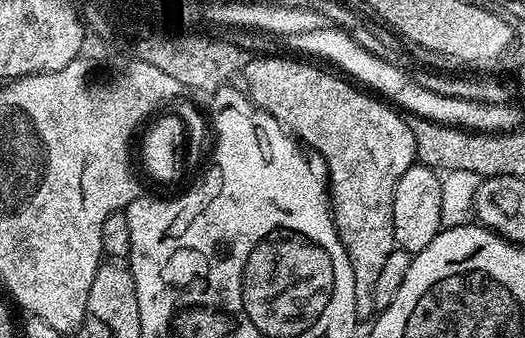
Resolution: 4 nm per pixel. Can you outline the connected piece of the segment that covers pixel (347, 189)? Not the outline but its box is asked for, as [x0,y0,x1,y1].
[241,55,417,318]

